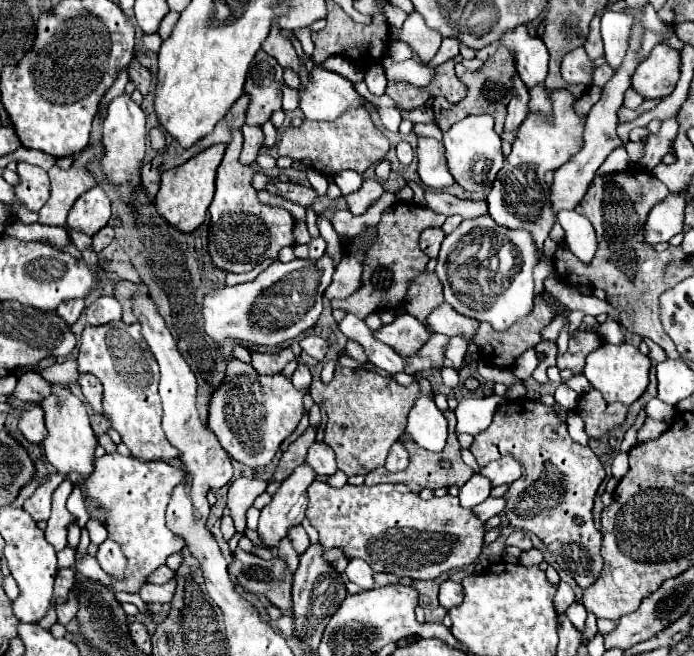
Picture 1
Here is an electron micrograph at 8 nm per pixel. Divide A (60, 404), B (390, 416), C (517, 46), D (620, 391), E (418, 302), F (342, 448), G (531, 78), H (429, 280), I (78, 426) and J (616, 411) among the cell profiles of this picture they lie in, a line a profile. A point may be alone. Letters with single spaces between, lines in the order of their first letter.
A I
B F
C G
D
E H
J

